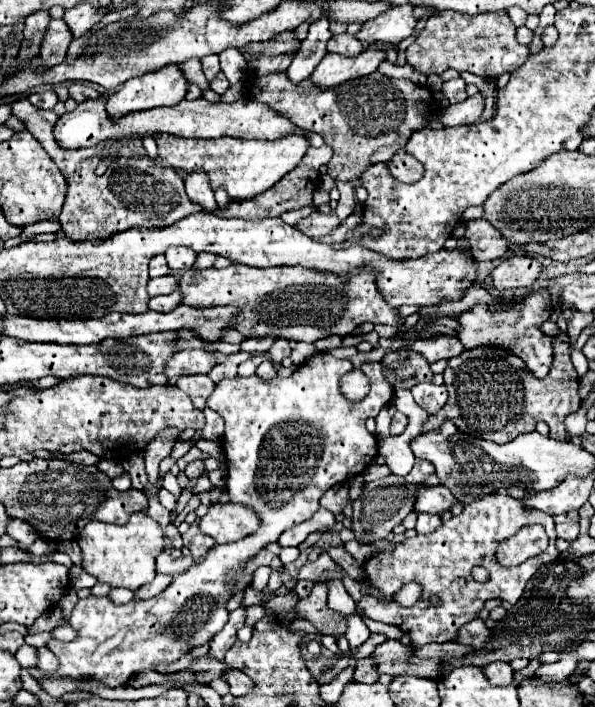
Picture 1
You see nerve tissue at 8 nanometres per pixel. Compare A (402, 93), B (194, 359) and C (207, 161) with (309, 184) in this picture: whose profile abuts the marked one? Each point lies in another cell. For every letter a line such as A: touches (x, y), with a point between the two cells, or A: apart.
A: touches (332, 151)
B: apart
C: touches (276, 182)

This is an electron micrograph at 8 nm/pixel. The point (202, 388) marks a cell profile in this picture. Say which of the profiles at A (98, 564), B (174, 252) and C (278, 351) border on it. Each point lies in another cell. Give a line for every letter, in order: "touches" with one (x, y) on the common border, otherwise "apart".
A: apart
B: apart
C: apart

